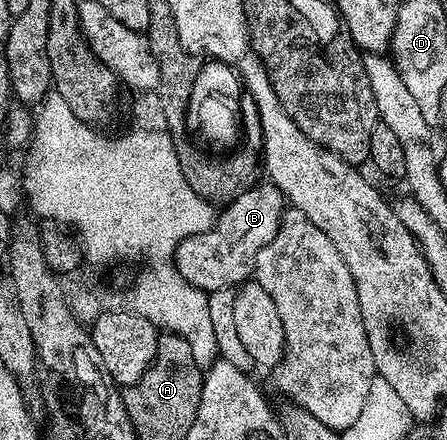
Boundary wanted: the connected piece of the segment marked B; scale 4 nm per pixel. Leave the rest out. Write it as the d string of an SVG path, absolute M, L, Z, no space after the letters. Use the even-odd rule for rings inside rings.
M258 182L252 185L216 215L211 231L187 236L179 243L174 256L176 270L185 282L206 294L219 292L222 288L238 288L252 279L257 254L273 242L273 234L277 234L284 211L285 201L276 184Z

